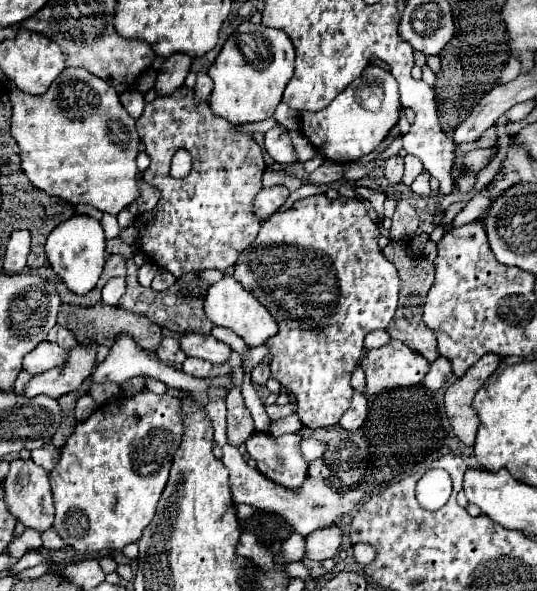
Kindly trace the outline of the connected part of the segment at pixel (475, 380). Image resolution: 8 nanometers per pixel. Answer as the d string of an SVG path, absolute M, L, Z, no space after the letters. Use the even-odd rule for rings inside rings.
M483 355L457 383L453 383L445 393L445 409L449 415L449 421L453 425L455 435L465 443L473 445L477 429L479 429L479 417L475 415L471 403L479 387L495 373L499 367L501 357L499 355Z

